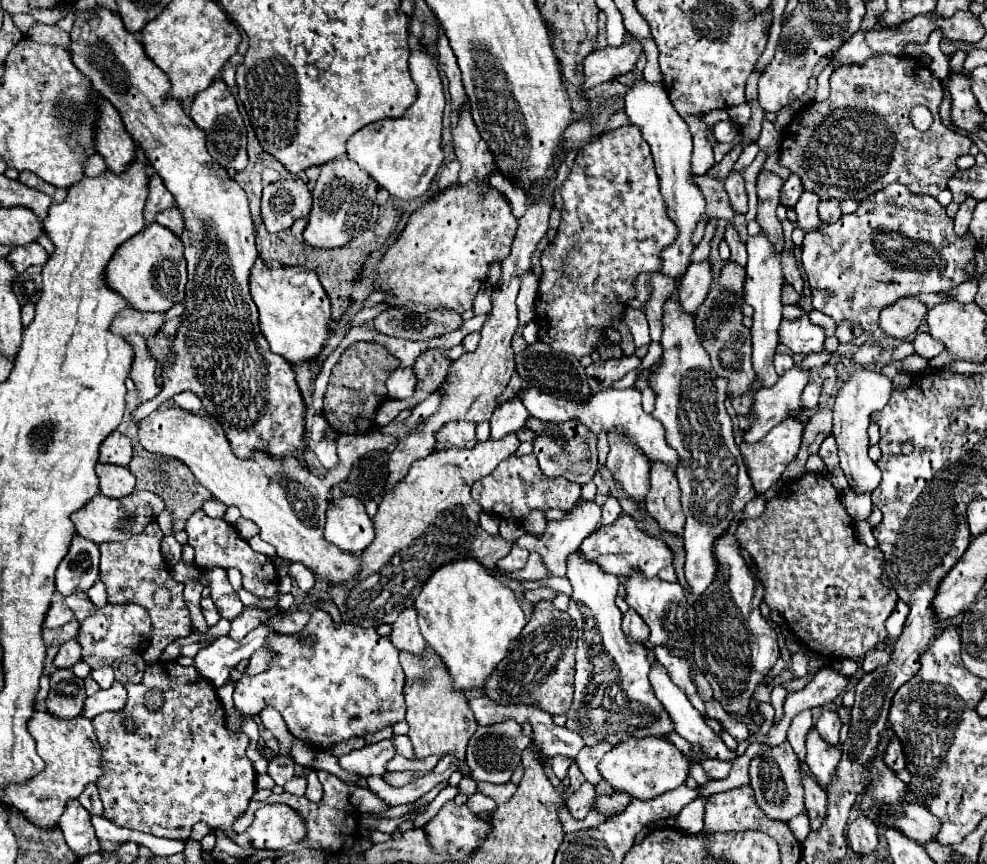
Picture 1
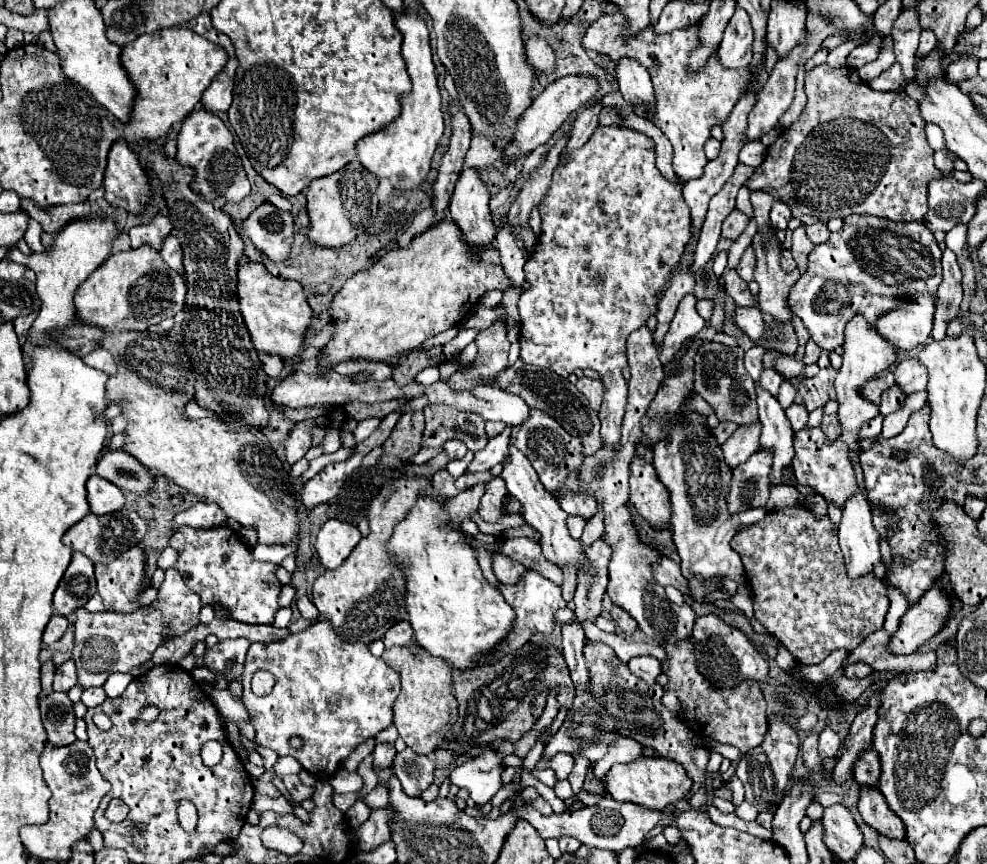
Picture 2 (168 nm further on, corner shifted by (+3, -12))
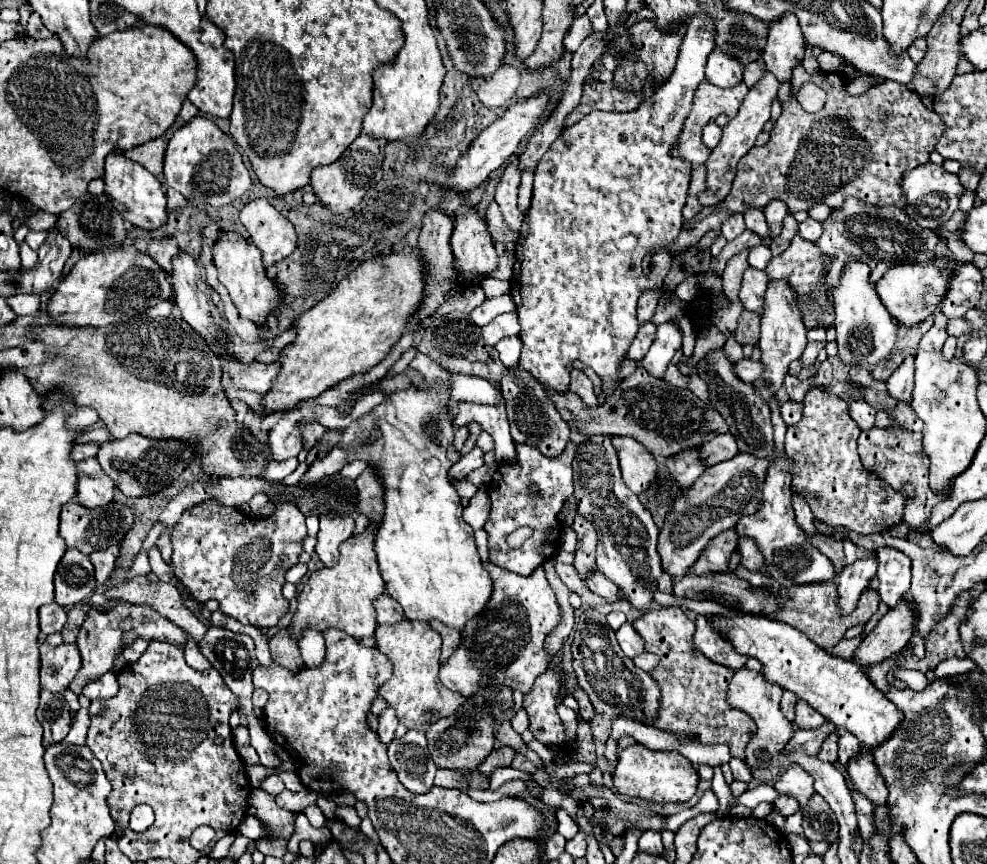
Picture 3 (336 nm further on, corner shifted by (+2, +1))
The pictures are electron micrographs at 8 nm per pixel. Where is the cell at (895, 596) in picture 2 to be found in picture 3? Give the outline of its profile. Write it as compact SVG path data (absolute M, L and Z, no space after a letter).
M878 548L878 580L880 600L894 608L902 596L910 590L910 558L896 548Z

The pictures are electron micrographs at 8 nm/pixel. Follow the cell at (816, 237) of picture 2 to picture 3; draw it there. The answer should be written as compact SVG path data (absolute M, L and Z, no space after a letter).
M808 218L806 222L800 224L798 234L800 234L804 240L808 240L808 242L816 242L816 240L822 236L822 224L820 224L818 220L814 220L814 218Z

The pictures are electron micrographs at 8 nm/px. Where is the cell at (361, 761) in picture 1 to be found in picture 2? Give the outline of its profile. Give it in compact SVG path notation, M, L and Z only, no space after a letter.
M377 743L377 745L375 745L375 751L373 751L373 767L375 767L375 769L391 767L395 753L397 753L397 751L395 751L395 747L393 747L393 745Z

